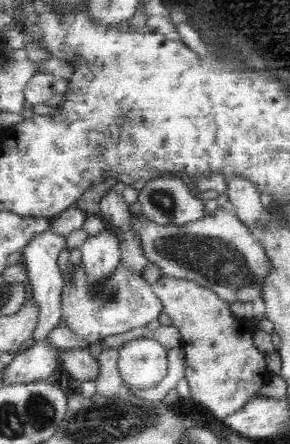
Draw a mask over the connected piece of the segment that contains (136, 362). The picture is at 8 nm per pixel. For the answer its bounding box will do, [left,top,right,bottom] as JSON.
[119,337,168,393]

